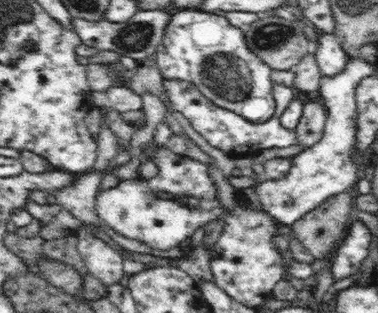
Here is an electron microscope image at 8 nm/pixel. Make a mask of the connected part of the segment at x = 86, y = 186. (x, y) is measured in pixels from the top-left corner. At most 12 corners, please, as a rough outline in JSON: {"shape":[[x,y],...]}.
{"shape":[[79,174],[53,193],[55,203],[85,223],[100,227],[95,197],[104,176]]}

